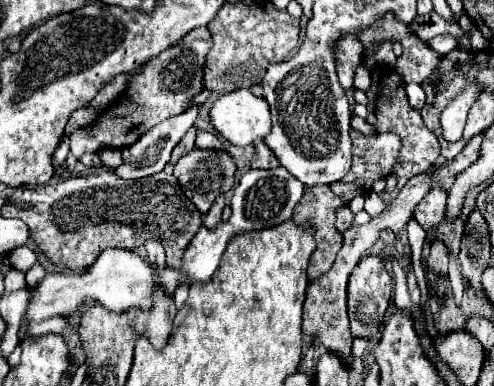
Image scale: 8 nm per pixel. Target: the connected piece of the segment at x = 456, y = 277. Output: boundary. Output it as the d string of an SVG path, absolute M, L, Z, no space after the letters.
M451 260L451 264L449 264L449 282L451 282L451 288L455 290L455 300L457 300L457 304L461 304L461 296L463 296L465 284L463 284L463 276L461 276L459 264L453 262L453 260Z

